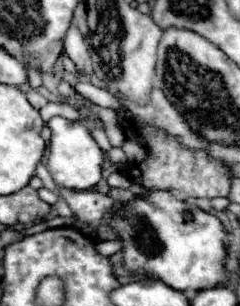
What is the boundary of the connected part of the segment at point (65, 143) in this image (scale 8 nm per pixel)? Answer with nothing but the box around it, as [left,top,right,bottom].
[48,117,104,191]

